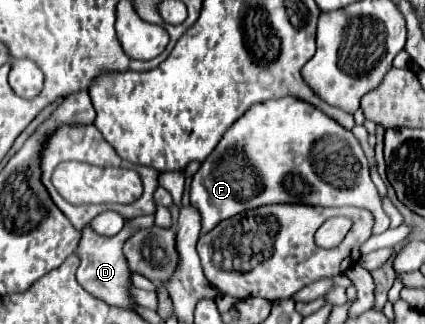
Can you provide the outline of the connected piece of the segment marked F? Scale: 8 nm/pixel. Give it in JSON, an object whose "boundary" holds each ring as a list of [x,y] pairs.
{"boundary":[[[295,97],[269,99],[265,103],[249,107],[245,111],[245,117],[239,117],[225,131],[213,153],[201,163],[191,181],[191,205],[201,211],[203,233],[213,229],[213,225],[227,217],[271,203],[303,203],[319,207],[351,205],[367,209],[373,215],[373,235],[389,229],[389,217],[383,211],[377,187],[369,177],[369,163],[357,137],[351,131],[343,129],[335,119],[325,115],[321,109],[315,109],[313,105]]]}

